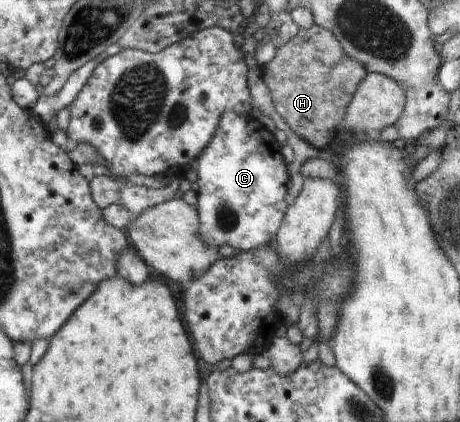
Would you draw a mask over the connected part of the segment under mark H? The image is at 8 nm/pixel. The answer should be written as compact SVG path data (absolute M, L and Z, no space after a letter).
M315 24L308 29L300 28L286 44L277 47L274 58L259 71L285 124L319 150L331 144L355 90L367 74L364 66L343 50L330 30Z

